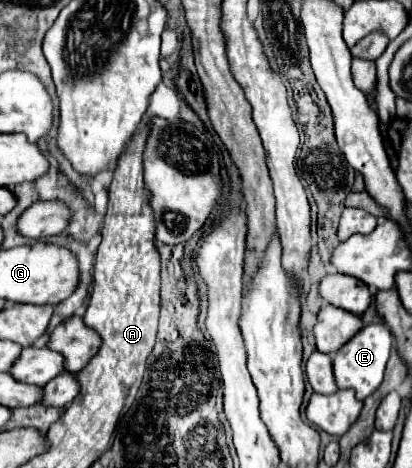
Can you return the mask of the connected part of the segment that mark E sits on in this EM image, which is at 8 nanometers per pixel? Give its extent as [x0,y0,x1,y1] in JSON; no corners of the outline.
[333,323,393,401]

